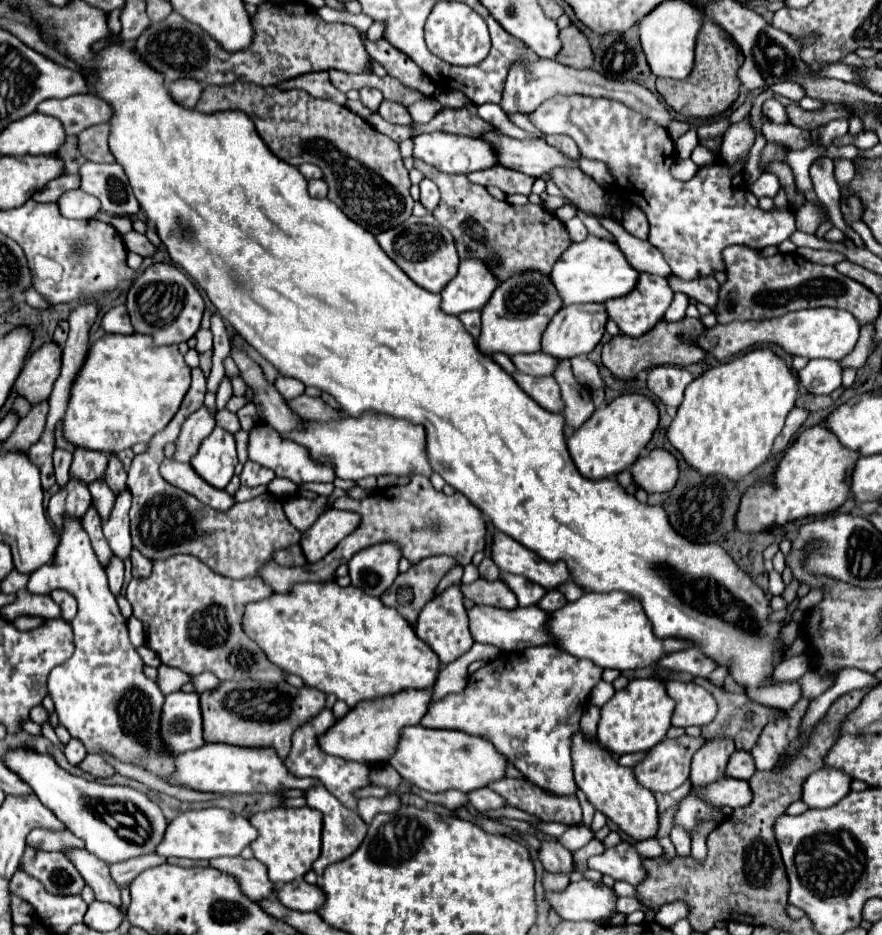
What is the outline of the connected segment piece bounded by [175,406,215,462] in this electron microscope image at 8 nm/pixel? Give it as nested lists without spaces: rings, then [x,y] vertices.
[[[201,406],[197,412],[193,412],[183,428],[181,434],[175,442],[177,452],[175,452],[175,460],[183,460],[189,462],[191,456],[195,456],[201,440],[215,428],[215,414],[211,410],[207,410],[205,406]]]

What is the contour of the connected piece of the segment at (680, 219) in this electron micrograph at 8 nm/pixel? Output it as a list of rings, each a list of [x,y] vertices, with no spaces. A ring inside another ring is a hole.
[[[577,94],[553,96],[533,110],[529,120],[543,134],[571,136],[583,158],[607,164],[611,176],[625,176],[621,182],[615,180],[617,192],[623,200],[645,212],[651,224],[649,244],[663,252],[669,268],[681,280],[713,276],[719,270],[723,272],[725,262],[721,252],[727,246],[743,244],[753,250],[763,250],[767,246],[779,246],[795,232],[795,214],[789,208],[763,212],[751,208],[745,200],[743,174],[749,158],[747,154],[731,166],[717,158],[713,164],[701,166],[691,180],[677,182],[669,174],[676,156],[672,155],[674,143],[665,128],[631,108],[623,108],[623,104]],[[645,146],[651,146],[649,156],[641,154],[645,152]]]

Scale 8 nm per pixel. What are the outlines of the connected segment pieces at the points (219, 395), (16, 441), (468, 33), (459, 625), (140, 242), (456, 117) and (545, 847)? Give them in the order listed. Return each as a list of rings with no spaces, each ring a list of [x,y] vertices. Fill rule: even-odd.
[[[225,376],[221,380],[221,384],[219,384],[219,390],[216,392],[216,407],[218,410],[225,408],[231,396],[233,396],[233,392],[231,392],[231,380],[229,380],[229,376]]]
[[[47,402],[33,406],[29,414],[11,432],[11,436],[3,442],[3,450],[11,452],[17,448],[17,452],[27,452],[27,448],[31,448],[31,444],[35,444],[41,438],[45,430],[45,420],[47,420]]]
[[[461,2],[435,4],[435,8],[431,10],[425,23],[424,38],[428,49],[435,56],[439,56],[441,60],[455,64],[455,66],[479,64],[489,54],[489,48],[491,48],[487,24],[473,8],[469,8],[467,4],[461,4]]]
[[[461,584],[449,586],[445,592],[435,596],[435,600],[427,602],[423,612],[419,614],[419,620],[415,624],[415,632],[419,634],[421,640],[425,640],[433,652],[439,656],[441,664],[451,664],[459,656],[463,656],[471,646],[473,646],[473,636],[469,632],[469,618],[467,610],[463,606],[463,594],[461,594]]]
[[[127,232],[125,236],[123,236],[123,244],[127,246],[127,250],[131,250],[131,252],[137,252],[139,256],[151,256],[157,248],[147,240],[147,236],[145,234],[139,234],[139,232]]]
[[[447,108],[441,112],[441,116],[435,116],[435,120],[431,120],[429,124],[411,124],[411,138],[423,134],[423,132],[449,132],[449,134],[471,134],[477,136],[481,132],[493,130],[491,124],[487,124],[485,120],[481,120],[479,116],[467,116],[467,112],[463,110],[453,110]]]
[[[541,840],[539,860],[549,872],[569,872],[573,866],[571,852],[563,848],[557,840]]]

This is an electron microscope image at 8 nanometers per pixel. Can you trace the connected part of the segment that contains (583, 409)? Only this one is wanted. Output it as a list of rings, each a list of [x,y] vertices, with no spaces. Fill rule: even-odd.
[[[559,360],[553,378],[561,386],[561,400],[565,404],[563,408],[565,422],[573,428],[579,428],[595,410],[591,400],[591,390],[575,380],[569,360]]]

